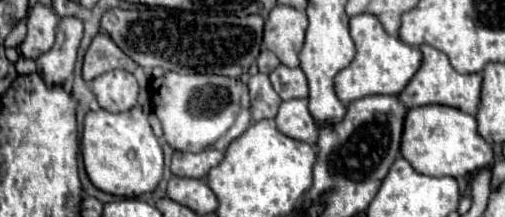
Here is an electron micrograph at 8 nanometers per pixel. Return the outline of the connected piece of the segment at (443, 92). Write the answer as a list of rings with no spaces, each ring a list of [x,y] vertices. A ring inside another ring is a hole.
[[[420,45],[418,47],[422,53],[422,63],[420,69],[416,71],[416,75],[410,79],[410,83],[404,87],[404,91],[400,93],[400,101],[404,101],[404,105],[410,107],[420,107],[420,105],[448,105],[448,107],[456,107],[464,113],[474,115],[478,109],[478,101],[480,101],[480,89],[482,89],[482,77],[478,73],[470,73],[470,75],[462,75],[458,71],[452,69],[448,57],[430,47],[430,45]]]

